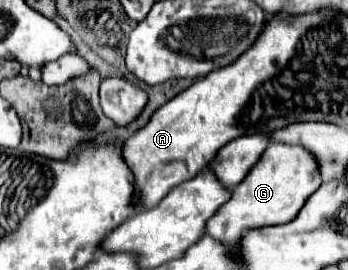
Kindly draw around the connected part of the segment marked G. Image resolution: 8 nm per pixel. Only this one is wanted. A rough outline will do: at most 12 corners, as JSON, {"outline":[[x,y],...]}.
{"outline":[[270,142],[204,234],[292,222],[322,184],[302,146]]}

